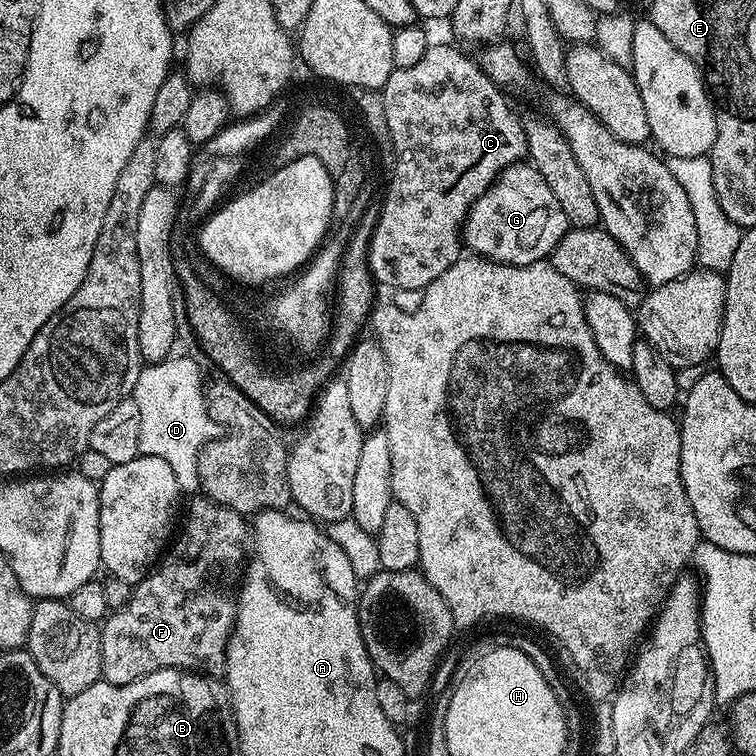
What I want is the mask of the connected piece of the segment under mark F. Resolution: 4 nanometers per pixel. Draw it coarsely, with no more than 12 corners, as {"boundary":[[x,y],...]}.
{"boundary":[[189,506],[103,621],[100,675],[224,675],[250,524]]}

